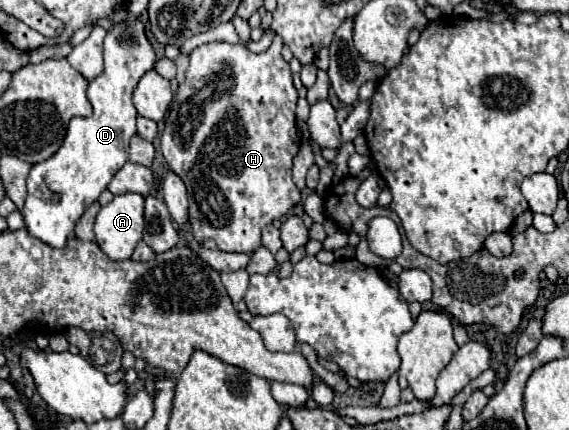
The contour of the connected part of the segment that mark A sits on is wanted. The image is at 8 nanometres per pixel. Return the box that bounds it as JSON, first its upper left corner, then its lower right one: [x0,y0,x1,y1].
[95,193,145,261]

